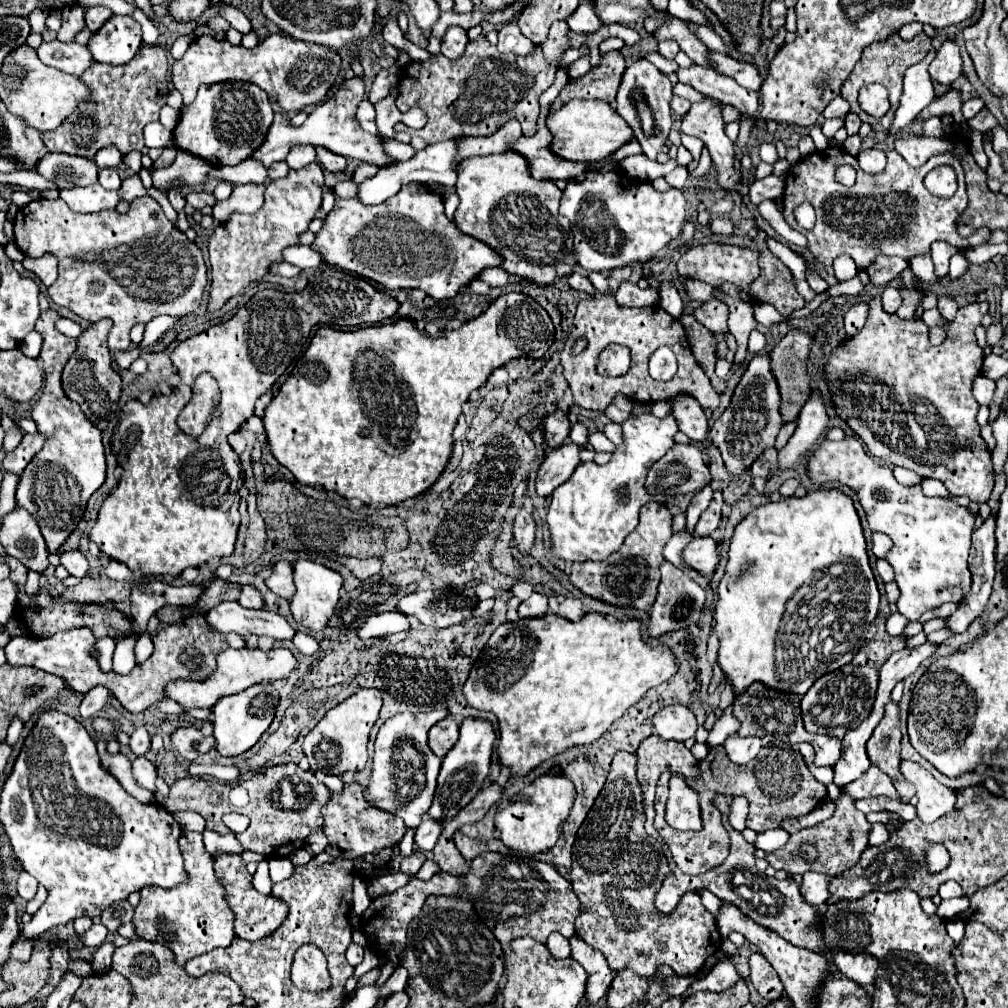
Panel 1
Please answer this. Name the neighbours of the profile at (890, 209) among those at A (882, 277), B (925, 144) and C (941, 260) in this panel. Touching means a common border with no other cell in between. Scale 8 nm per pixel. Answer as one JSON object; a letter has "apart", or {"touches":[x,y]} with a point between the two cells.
{"A":{"touches":[886,256]},"B":{"touches":[928,158]},"C":{"touches":[944,241]}}

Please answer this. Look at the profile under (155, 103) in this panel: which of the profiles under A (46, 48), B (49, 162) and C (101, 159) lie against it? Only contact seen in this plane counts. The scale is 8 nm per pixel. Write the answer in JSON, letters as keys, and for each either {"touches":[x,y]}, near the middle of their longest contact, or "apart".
{"A":{"touches":[87,69]},"B":{"touches":[69,154]},"C":{"touches":[108,146]}}

